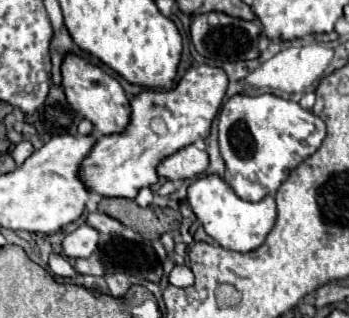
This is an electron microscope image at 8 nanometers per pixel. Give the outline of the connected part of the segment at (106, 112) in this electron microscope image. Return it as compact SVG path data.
M67 55L61 67L63 73L63 89L67 95L69 105L87 121L91 121L95 125L97 131L101 131L103 135L113 135L113 133L123 133L129 119L131 119L131 103L129 99L125 99L125 91L123 87L111 77L107 75L103 69L87 63L85 59L77 57L77 55Z

